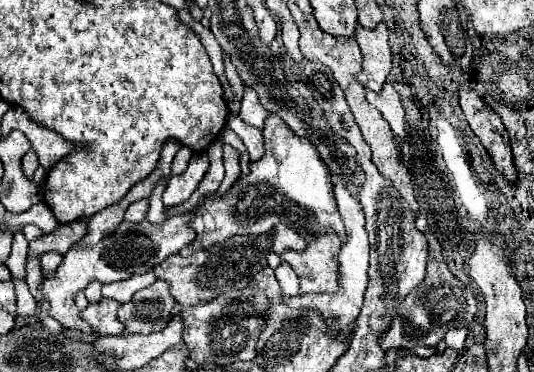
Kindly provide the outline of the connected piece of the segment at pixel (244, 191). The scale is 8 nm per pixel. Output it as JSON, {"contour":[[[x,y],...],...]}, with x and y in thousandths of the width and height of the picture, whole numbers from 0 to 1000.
{"contour":[[[519,306],[500,312],[493,376],[496,414],[489,430],[466,435],[466,468],[451,473],[418,527],[391,527],[369,554],[358,597],[369,634],[358,656],[369,651],[373,667],[391,672],[440,629],[500,629],[526,591],[575,645],[627,624],[646,651],[646,613],[624,532],[624,489],[594,398],[575,371],[556,366]]]}

